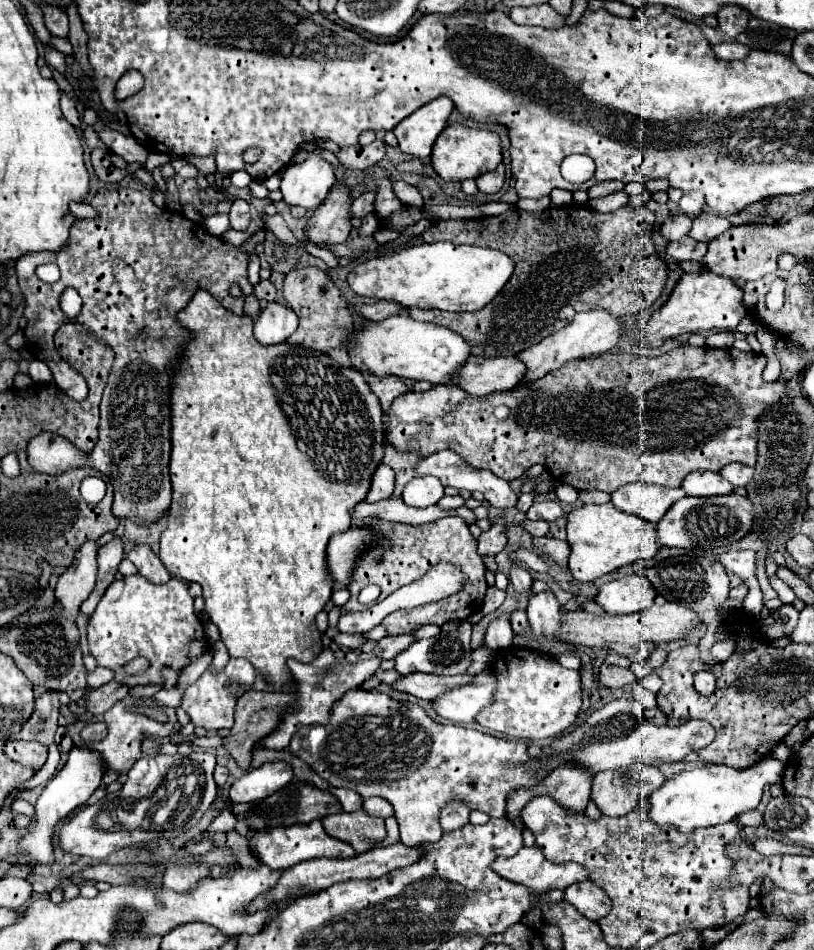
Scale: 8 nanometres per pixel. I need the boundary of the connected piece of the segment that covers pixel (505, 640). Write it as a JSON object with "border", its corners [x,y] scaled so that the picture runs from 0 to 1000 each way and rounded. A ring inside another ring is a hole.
{"border":[[[617,644],[612,651],[607,651],[597,663],[597,680],[604,684],[614,684],[614,682],[624,682],[629,680],[629,659],[624,653],[624,646]]]}

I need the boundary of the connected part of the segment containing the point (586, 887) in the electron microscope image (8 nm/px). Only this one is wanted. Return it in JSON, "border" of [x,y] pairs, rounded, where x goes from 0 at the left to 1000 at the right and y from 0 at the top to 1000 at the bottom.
{"border":[[[717,926],[710,931],[703,931],[695,937],[695,947],[708,954],[720,966],[725,968],[740,968],[742,964],[747,964],[752,949],[744,943],[744,939],[740,935],[735,935],[730,928]]]}

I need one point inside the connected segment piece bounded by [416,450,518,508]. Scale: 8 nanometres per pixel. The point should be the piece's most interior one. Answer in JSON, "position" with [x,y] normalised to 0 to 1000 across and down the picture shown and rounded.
{"position":[550,492]}

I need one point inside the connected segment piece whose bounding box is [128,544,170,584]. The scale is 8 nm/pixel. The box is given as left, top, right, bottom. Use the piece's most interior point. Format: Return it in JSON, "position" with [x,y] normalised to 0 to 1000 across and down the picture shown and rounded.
{"position":[181,592]}

